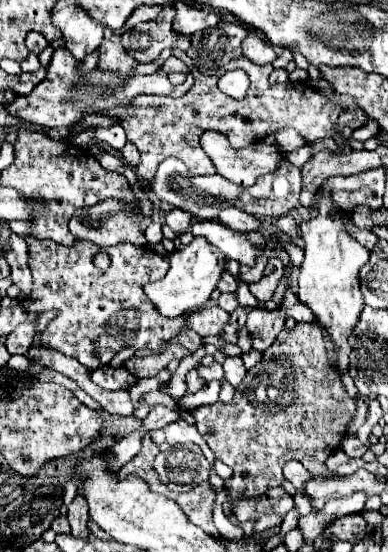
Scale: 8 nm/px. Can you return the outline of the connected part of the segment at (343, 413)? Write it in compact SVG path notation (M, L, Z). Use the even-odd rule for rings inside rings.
M297 323L293 331L281 331L275 343L263 353L263 361L247 371L243 383L235 389L231 403L203 405L191 411L195 427L207 441L215 457L233 469L233 477L225 481L227 501L231 503L231 513L235 513L235 503L241 497L261 497L267 489L279 487L283 483L283 465L291 459L301 461L313 475L327 475L331 471L325 467L325 459L335 453L347 433L347 425L355 415L355 399L345 391L341 377L329 369L327 351L323 343L321 329L317 323Z

